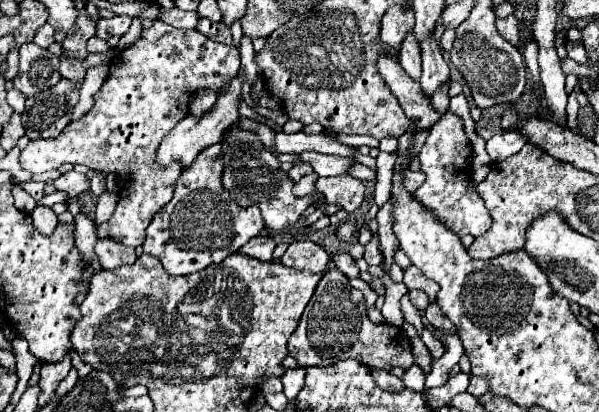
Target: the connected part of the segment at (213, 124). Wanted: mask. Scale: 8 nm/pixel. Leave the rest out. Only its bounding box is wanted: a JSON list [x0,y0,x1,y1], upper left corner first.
[156,77,240,169]

